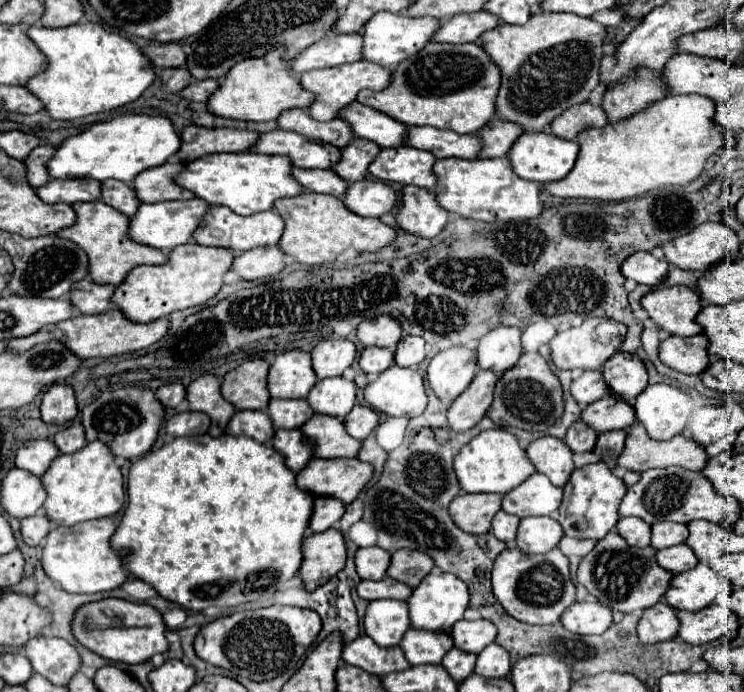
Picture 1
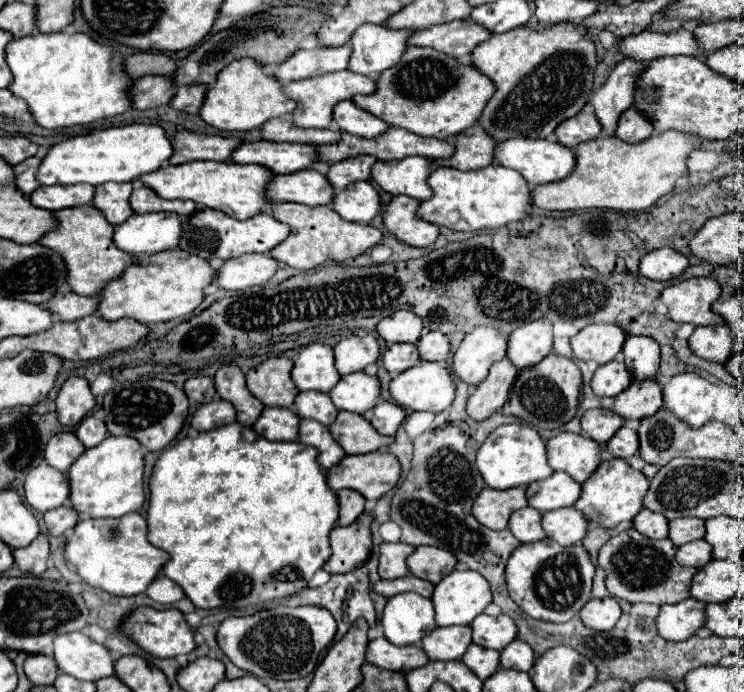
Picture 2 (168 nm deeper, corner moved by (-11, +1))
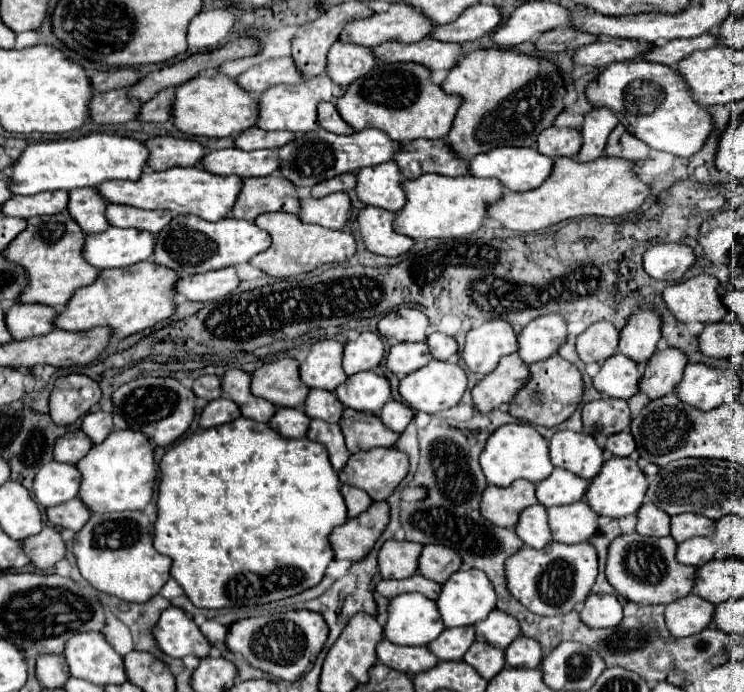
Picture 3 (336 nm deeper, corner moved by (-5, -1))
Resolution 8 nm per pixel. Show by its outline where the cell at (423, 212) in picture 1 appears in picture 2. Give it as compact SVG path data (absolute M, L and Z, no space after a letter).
M392 197L384 209L382 223L404 245L428 247L436 241L438 229L436 225L428 225L428 221L416 221L418 205L420 201L412 201L410 197Z

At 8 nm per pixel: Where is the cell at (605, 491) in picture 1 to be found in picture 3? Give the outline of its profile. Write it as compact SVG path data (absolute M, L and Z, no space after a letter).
M612 457L612 459L604 461L602 471L590 481L590 487L584 495L584 501L588 503L588 507L596 515L620 519L620 517L632 515L640 509L640 505L644 503L646 489L648 489L648 481L642 473L642 469L636 465L636 461L632 461L628 457Z

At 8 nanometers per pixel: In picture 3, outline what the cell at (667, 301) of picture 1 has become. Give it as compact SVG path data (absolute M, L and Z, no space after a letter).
M698 275L682 283L668 285L662 293L668 311L680 323L716 323L728 313L722 299L716 295L718 279L712 275Z

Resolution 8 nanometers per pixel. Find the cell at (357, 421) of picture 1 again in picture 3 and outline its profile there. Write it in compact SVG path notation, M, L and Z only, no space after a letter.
M388 401L388 403L380 409L378 417L380 417L380 421L382 421L388 429L392 429L392 431L396 431L396 433L402 433L402 431L406 429L406 425L412 421L414 411L412 411L410 407L406 407L404 403Z

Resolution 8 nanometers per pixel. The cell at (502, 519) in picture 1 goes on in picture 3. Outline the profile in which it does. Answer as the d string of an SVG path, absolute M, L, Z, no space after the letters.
M542 505L526 507L520 513L520 519L518 519L518 525L516 525L516 533L524 541L524 545L528 545L528 547L534 547L534 549L546 547L546 543L552 541L546 509Z

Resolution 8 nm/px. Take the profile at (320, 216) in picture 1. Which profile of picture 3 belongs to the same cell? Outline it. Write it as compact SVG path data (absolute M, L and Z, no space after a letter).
M262 213L254 221L260 229L268 231L272 235L272 245L250 259L250 263L262 271L266 271L272 277L294 277L300 273L314 271L318 265L324 263L344 263L356 255L356 239L348 231L334 231L312 223L302 223L298 215L290 213Z

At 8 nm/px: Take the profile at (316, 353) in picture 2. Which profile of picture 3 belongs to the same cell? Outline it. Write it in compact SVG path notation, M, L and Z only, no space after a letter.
M326 339L314 343L304 363L300 363L300 381L306 387L334 391L346 381L342 371L342 349L344 345L338 341Z

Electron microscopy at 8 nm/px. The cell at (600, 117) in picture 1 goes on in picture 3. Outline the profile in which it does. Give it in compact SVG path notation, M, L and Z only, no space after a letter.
M548 127L538 137L538 151L548 157L574 157L582 147L582 131L570 127Z

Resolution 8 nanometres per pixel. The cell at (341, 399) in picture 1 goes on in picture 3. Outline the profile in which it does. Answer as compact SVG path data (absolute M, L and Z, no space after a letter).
M364 371L350 375L336 387L336 395L344 407L362 413L378 413L390 399L388 379L376 371Z

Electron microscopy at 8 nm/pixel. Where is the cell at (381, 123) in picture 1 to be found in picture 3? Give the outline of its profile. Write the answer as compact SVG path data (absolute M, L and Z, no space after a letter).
M320 103L318 105L318 121L320 127L338 135L348 135L354 133L354 127L350 127L348 123L342 121L342 117L338 115L338 109L334 103Z

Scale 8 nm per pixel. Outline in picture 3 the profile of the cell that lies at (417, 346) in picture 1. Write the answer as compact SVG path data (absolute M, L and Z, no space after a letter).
M430 333L428 339L426 339L426 345L430 347L432 359L446 361L446 359L450 359L458 353L458 345L456 345L454 337L448 337L448 335L442 335L442 333Z

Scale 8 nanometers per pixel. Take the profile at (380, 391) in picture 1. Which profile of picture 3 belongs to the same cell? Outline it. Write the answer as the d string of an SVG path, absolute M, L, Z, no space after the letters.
M430 361L426 367L420 367L418 371L408 373L402 381L400 381L400 395L402 399L408 403L410 409L414 411L426 411L426 413L440 413L446 411L454 405L458 405L458 401L462 399L462 393L466 389L466 373L456 365L456 363L446 363L446 361Z

